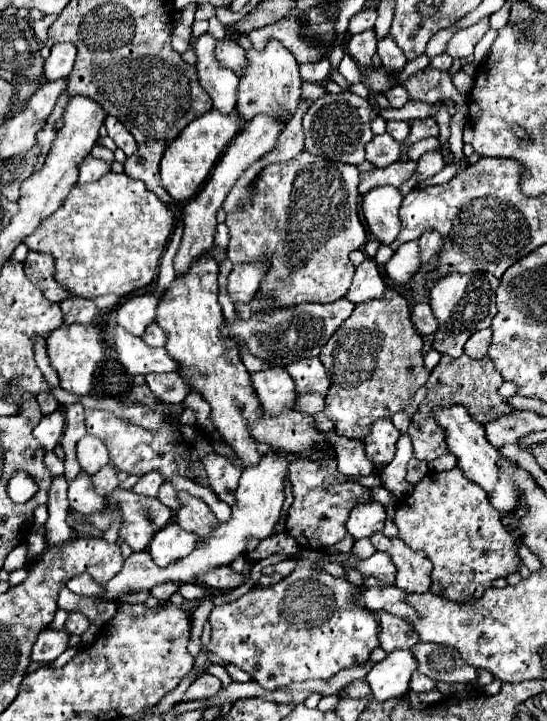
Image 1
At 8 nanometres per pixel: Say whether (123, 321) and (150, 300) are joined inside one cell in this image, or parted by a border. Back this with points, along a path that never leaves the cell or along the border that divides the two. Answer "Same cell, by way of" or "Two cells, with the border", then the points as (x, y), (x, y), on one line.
Same cell, by way of (131, 308)

